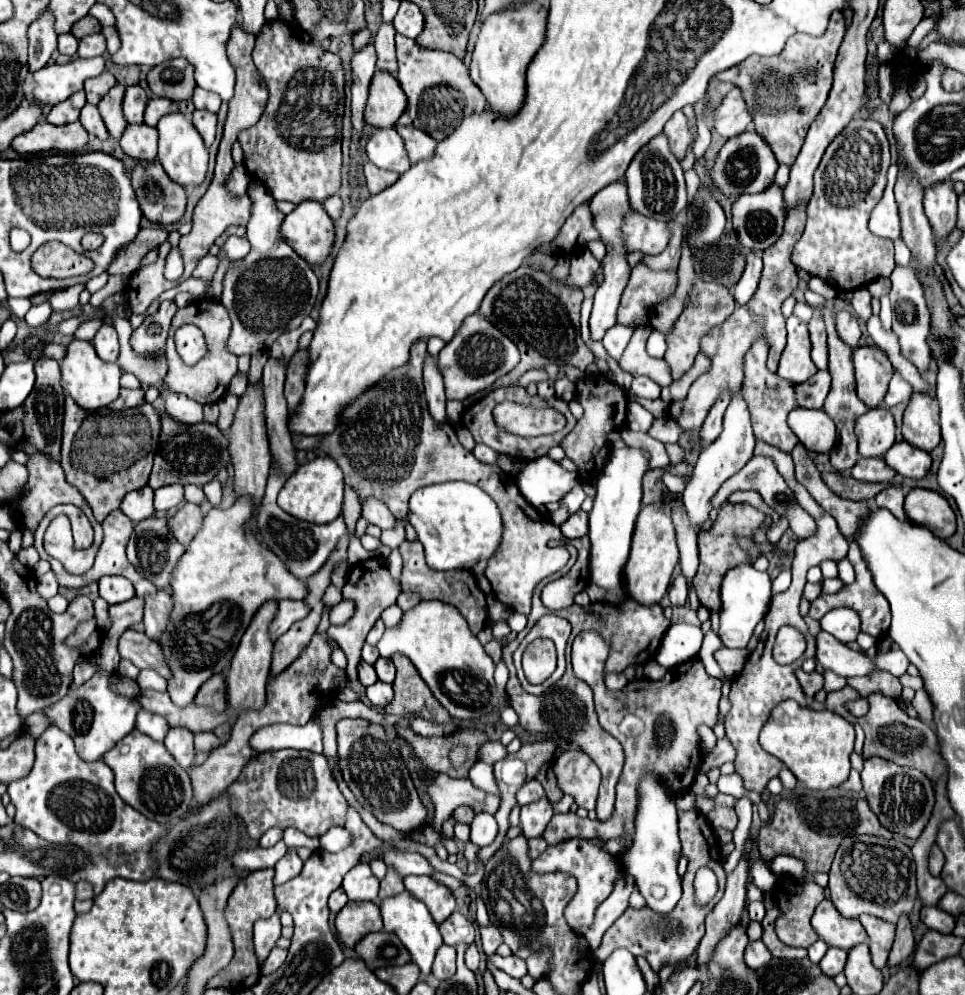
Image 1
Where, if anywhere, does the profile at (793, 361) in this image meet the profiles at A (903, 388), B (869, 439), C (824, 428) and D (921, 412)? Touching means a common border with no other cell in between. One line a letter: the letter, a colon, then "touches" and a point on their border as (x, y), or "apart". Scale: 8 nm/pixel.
A: apart
B: apart
C: apart
D: apart

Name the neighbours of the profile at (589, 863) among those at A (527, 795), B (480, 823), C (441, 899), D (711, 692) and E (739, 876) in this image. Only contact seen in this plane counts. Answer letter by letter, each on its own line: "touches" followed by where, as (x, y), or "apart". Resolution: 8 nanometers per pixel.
A: apart
B: apart
C: apart
D: touches (570, 838)
E: apart

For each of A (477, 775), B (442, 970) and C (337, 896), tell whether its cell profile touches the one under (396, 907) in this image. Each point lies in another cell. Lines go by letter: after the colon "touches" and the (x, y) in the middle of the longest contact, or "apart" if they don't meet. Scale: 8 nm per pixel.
A: apart
B: touches (434, 959)
C: apart

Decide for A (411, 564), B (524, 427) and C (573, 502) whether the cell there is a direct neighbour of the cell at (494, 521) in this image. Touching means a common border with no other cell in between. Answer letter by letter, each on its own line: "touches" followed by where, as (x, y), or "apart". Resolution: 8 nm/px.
A: touches (438, 569)
B: apart
C: apart

